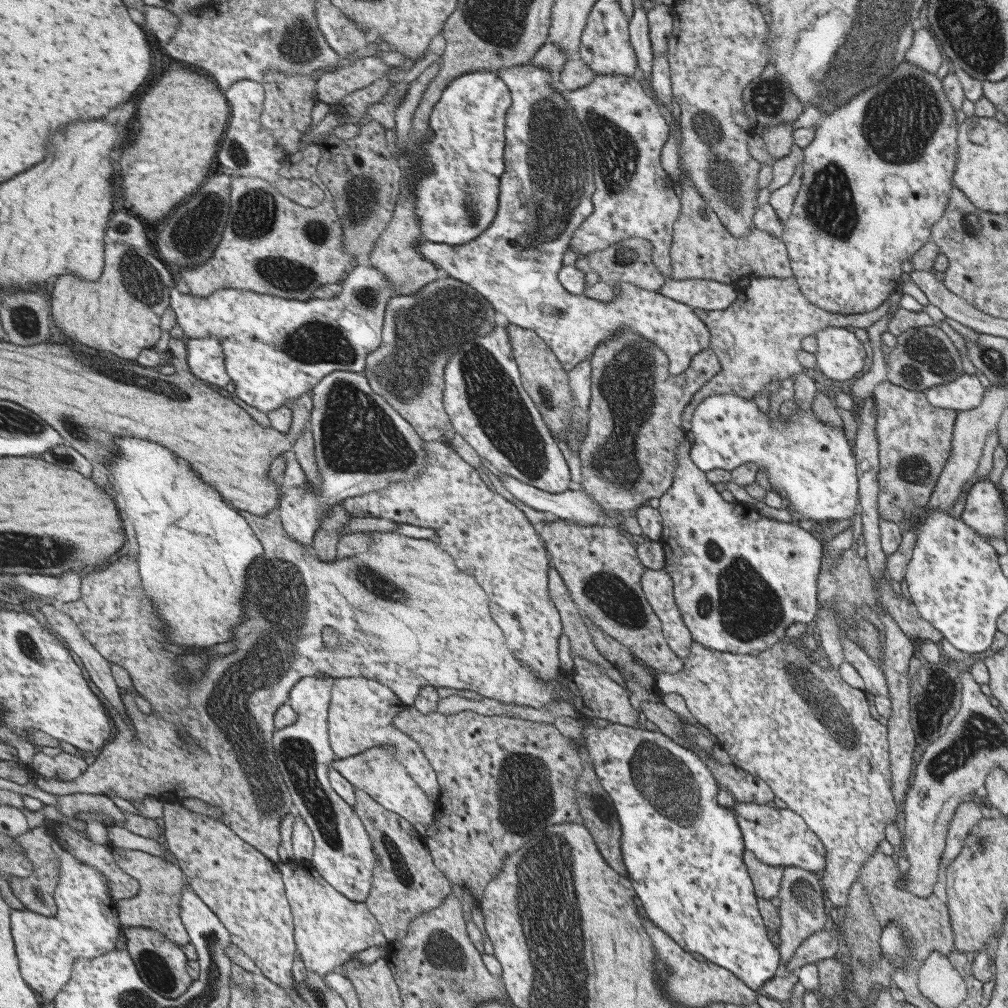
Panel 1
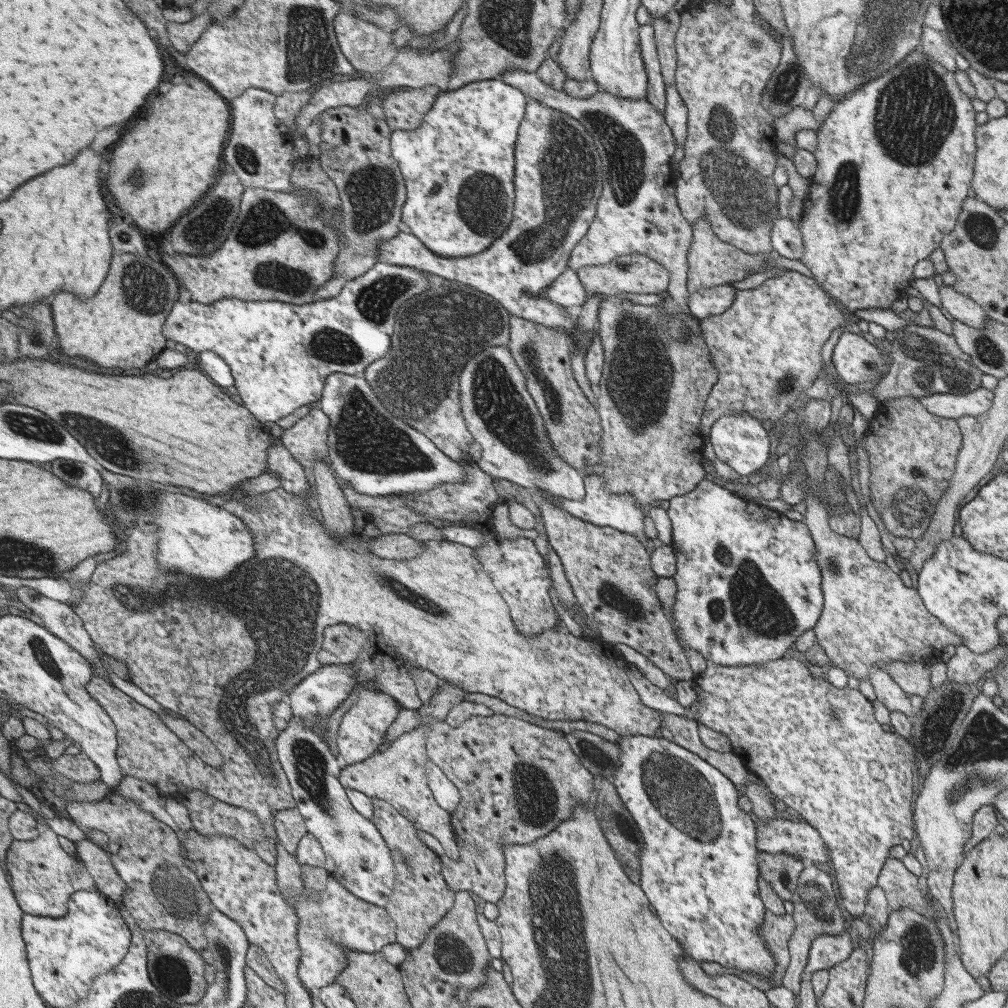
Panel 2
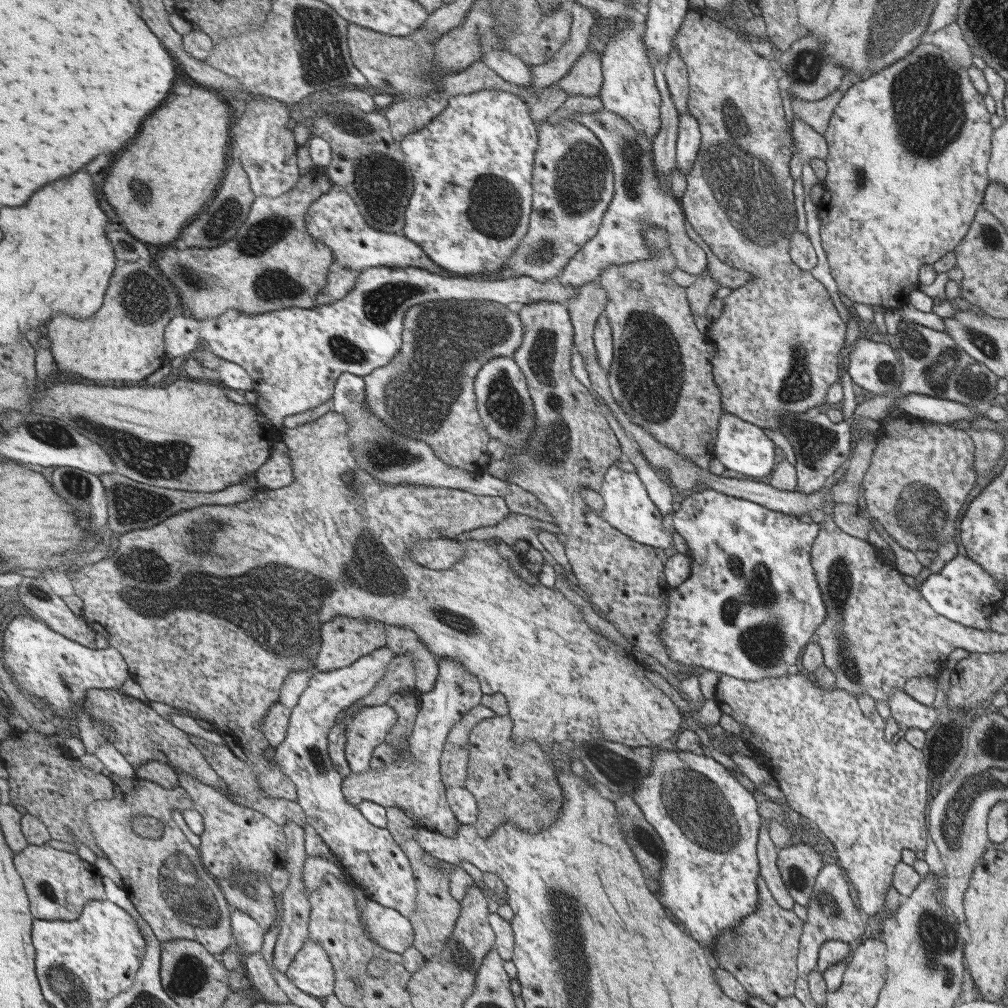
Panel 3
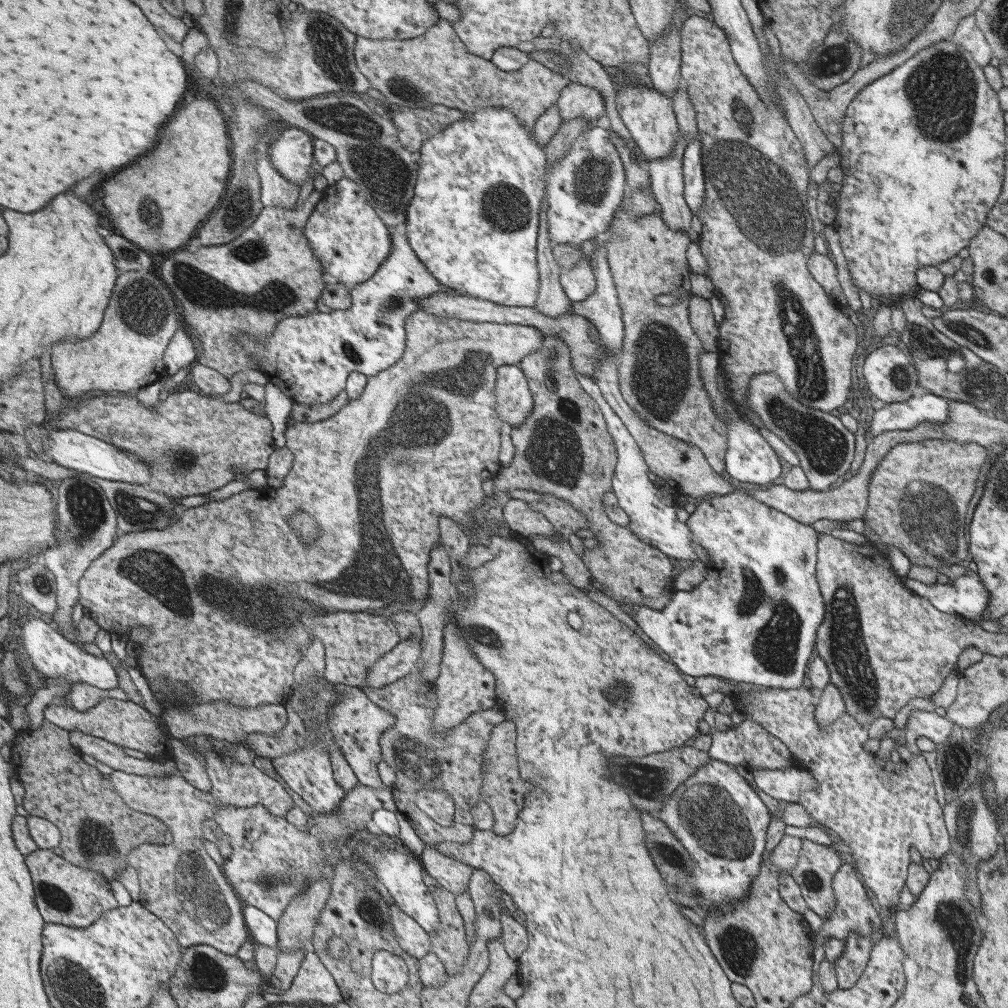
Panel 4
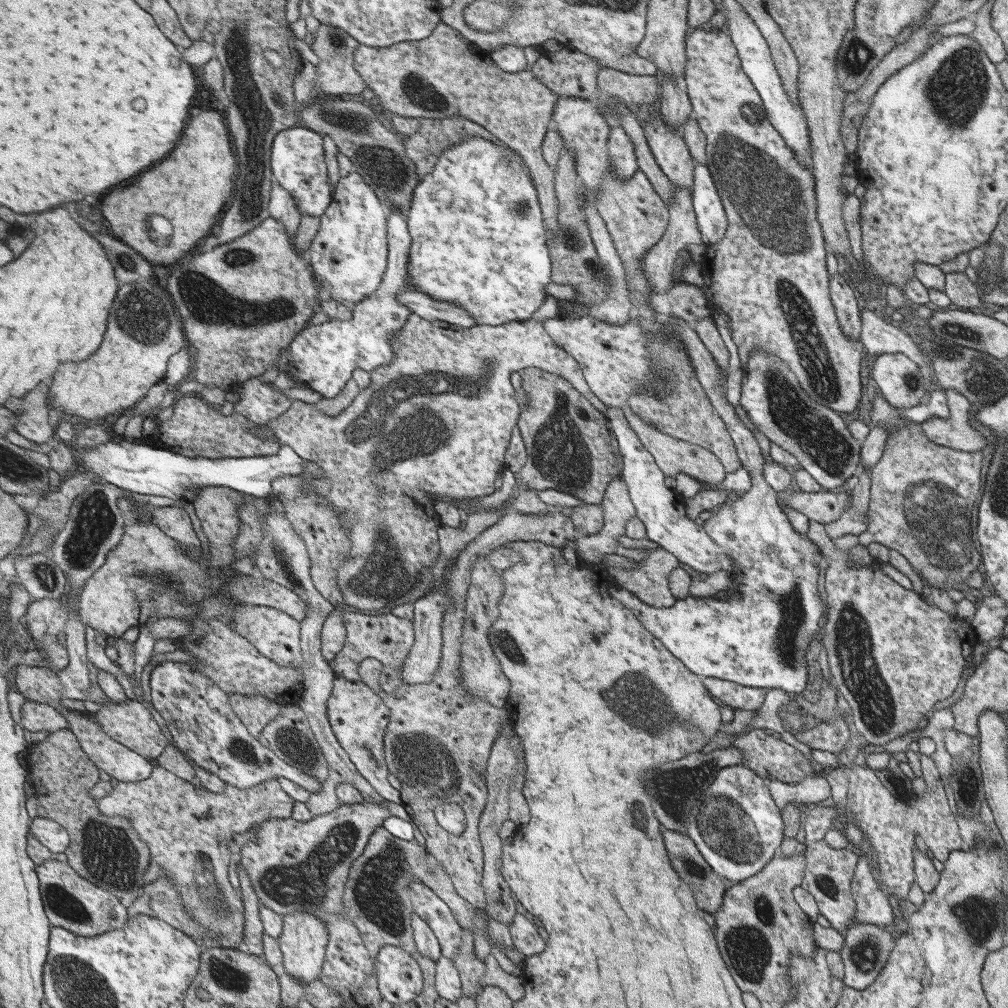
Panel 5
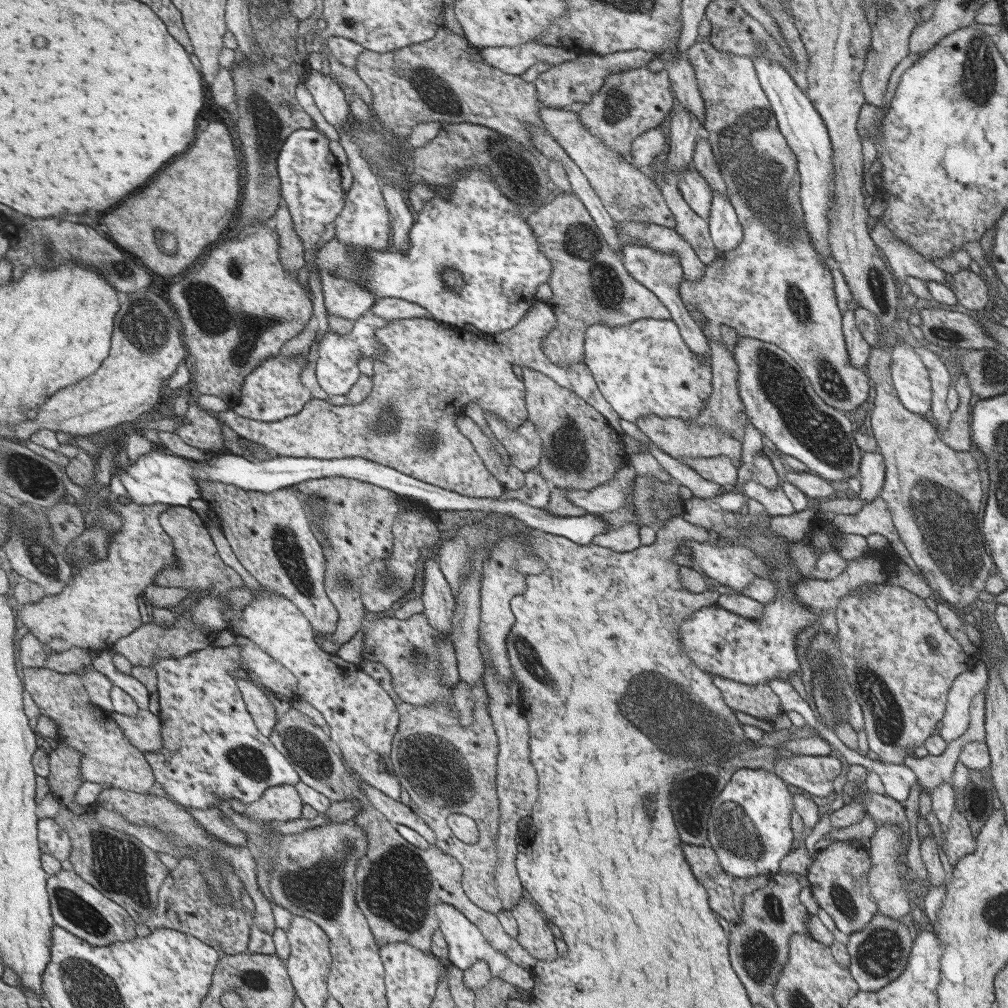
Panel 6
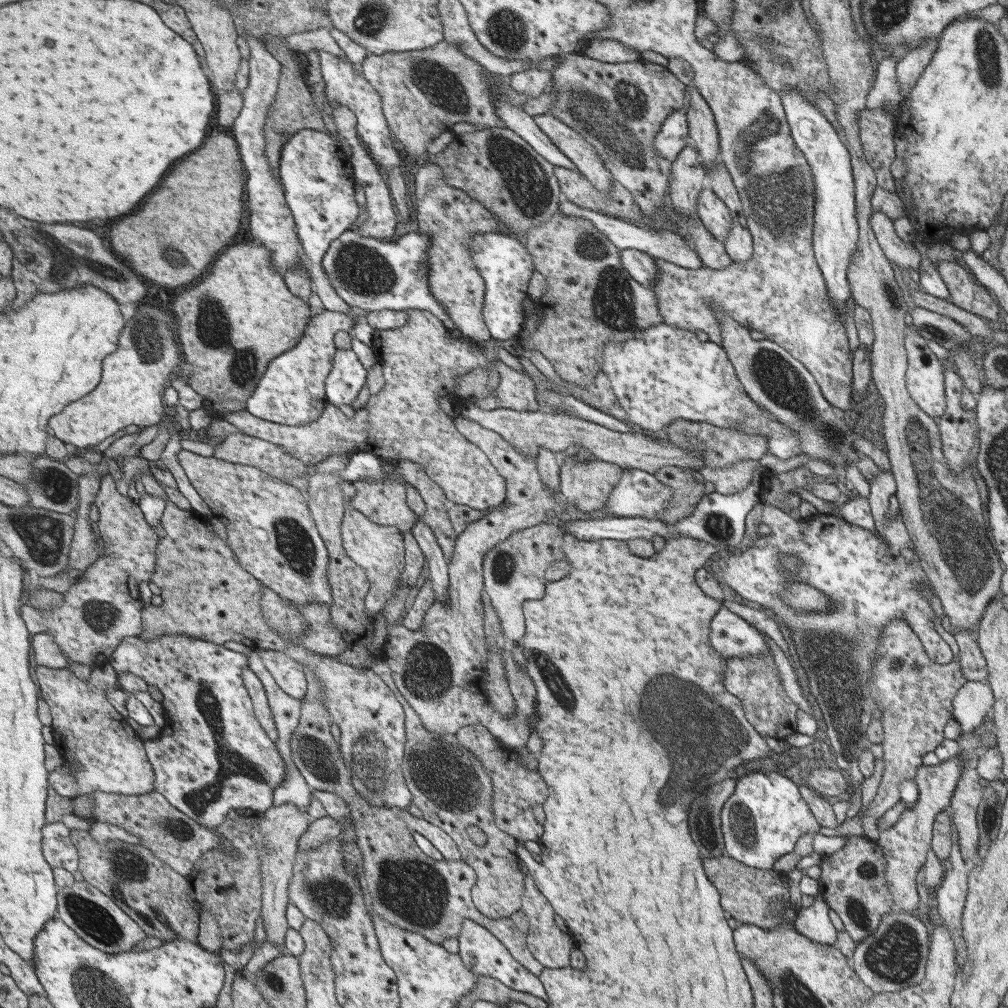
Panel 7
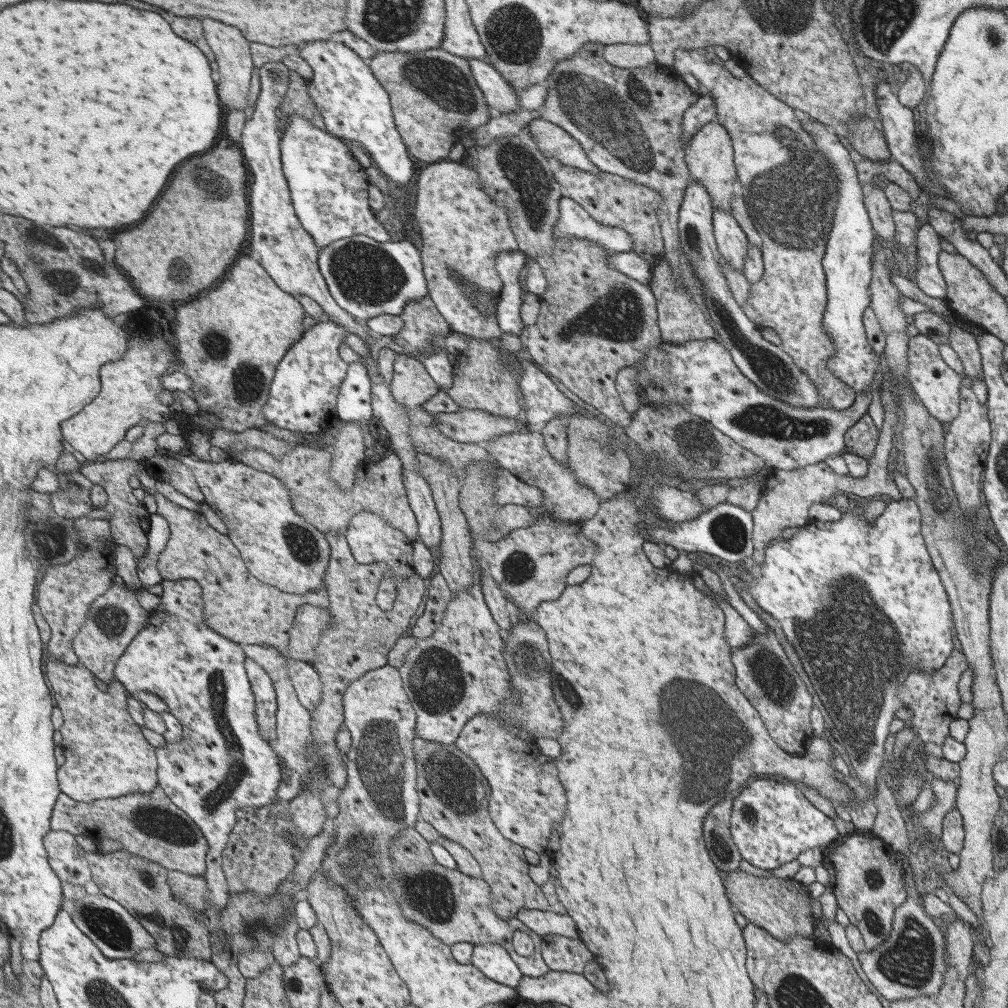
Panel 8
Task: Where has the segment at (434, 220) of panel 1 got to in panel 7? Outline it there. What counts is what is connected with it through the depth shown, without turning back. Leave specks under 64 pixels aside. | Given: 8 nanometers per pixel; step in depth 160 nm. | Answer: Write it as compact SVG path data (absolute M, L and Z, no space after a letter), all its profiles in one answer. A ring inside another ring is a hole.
M503 228L498 232L476 234L472 238L472 260L485 283L483 315L489 334L493 339L509 340L521 332L527 282L534 264L531 264L529 254L517 240L511 236L501 236L501 233L505 233ZM349 231L332 242L322 265L338 295L363 314L375 310L426 310L436 315L445 326L455 329L444 307L429 293L426 251L430 242L428 234L419 231L408 232L393 245Z

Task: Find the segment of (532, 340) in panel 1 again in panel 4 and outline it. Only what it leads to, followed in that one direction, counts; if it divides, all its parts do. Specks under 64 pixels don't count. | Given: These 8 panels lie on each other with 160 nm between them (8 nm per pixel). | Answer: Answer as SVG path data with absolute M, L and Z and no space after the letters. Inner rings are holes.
M546 185L543 192L545 196L539 206L537 238L535 238L535 257L537 258L537 271L539 272L539 290L537 290L537 301L533 306L541 314L551 318L563 316L569 312L571 306L567 300L567 295L561 292L559 286L559 268L555 264L555 247L549 240L547 231L547 195ZM546 334L545 342L543 342L538 350L535 351L535 354L531 353L528 357L523 357L519 366L521 366L523 372L525 372L528 386L532 389L533 412L529 414L529 417L521 425L514 426L510 430L511 442L513 443L514 448L514 458L509 467L502 466L500 472L496 474L497 478L499 478L499 482L495 482L495 488L499 488L499 490L532 490L541 494L549 493L575 506L575 508L588 520L588 526L585 529L593 532L596 536L594 539L598 542L597 545L591 549L585 548L584 555L581 557L581 562L583 562L585 568L591 572L591 582L601 583L601 586L603 586L601 593L617 602L619 608L627 614L633 614L632 607L636 606L643 606L646 609L651 609L653 611L664 609L675 593L675 590L672 587L673 566L671 566L671 562L669 562L669 558L667 558L668 555L662 554L660 550L657 550L656 547L652 547L648 543L641 542L629 529L617 526L617 523L614 523L608 517L607 512L603 510L602 496L606 492L611 491L611 474L613 474L613 468L616 468L615 452L613 452L614 440L611 440L611 436L605 432L606 424L604 423L604 417L601 414L601 411L596 407L596 403L589 395L583 394L583 390L579 388L579 384L577 384L575 378L573 378L573 370L571 370L571 364L569 364L568 345L560 338Z

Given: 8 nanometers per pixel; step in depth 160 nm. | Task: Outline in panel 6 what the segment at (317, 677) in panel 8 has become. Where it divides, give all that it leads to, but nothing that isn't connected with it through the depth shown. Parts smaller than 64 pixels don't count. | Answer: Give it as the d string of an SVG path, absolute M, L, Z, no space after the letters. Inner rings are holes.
M234 636L233 645L242 646L242 668L254 672L263 682L277 694L297 699L297 678L281 661L273 658L255 642L243 636Z

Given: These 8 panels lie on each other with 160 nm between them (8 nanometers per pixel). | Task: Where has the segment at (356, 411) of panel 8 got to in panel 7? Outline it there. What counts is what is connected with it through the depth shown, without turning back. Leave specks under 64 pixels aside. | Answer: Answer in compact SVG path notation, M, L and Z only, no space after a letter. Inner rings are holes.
M338 348L333 358L333 370L326 381L328 402L335 406L350 406L368 384L368 369L353 350Z

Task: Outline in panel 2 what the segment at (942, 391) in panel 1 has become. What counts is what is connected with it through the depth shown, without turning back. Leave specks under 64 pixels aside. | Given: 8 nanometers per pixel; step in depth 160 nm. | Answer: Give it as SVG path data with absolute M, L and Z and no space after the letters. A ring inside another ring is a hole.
M978 386L965 394L931 394L922 396L919 401L925 409L939 417L958 420L963 416L977 416L991 406L992 391Z

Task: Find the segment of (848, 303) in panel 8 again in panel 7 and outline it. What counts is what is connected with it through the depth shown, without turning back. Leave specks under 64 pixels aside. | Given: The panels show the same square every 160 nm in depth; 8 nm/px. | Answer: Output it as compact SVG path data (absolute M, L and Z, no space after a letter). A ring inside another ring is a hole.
M785 89L777 94L781 102L785 102L785 118L789 118L789 130L793 130L793 142L797 142L797 150L809 158L808 168L813 182L817 182L817 226L813 226L813 246L817 246L817 262L821 262L821 270L825 270L825 278L829 278L829 290L833 290L837 314L843 314L845 301L852 297L847 282L847 267L858 239L849 154L831 124L813 106L809 106L799 92Z

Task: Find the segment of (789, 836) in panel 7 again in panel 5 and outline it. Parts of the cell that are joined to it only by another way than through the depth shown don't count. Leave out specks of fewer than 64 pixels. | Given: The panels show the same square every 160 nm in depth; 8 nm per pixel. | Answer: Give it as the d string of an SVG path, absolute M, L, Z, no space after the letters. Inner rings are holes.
M727 765L715 772L707 789L697 787L685 799L690 809L682 821L686 835L696 843L703 860L725 881L738 883L759 873L776 856L784 839L781 814L766 783L749 767Z

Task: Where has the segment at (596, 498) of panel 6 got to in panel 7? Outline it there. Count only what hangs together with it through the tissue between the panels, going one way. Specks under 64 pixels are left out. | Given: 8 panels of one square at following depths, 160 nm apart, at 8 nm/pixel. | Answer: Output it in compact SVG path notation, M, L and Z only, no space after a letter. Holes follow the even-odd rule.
M622 469L619 482L613 487L604 508L615 517L653 518L668 505L672 490L653 477L652 471Z

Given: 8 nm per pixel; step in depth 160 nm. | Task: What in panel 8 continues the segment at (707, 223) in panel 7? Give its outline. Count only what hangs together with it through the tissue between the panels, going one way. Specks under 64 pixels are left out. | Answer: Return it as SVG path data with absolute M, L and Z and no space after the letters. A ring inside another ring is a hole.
M720 208L712 209L712 230L722 259L735 270L742 273L744 258L748 253L748 242L735 218Z

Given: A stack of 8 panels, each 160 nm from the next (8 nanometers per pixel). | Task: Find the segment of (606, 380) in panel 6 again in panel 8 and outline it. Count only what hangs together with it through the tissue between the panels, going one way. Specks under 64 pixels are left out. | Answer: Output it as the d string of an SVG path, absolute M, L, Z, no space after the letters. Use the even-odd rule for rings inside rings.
M712 338L705 340L689 340L687 342L675 342L675 343L665 343L661 342L655 348L652 346L642 353L641 360L638 361L635 366L637 370L637 380L639 381L639 388L637 389L639 403L644 402L643 406L656 407L657 405L666 405L667 403L677 403L681 405L689 414L695 415L696 417L702 418L707 422L710 422L718 431L721 431L724 435L728 435L732 438L739 446L745 447L749 452L758 456L764 462L764 466L770 470L795 470L796 468L803 468L808 464L815 464L825 460L827 457L834 455L839 455L841 448L843 448L843 434L849 426L853 426L863 414L867 412L867 406L870 403L871 396L869 390L864 390L856 394L856 398L853 404L845 410L835 410L831 409L825 404L819 405L819 408L809 407L796 407L791 406L789 403L781 402L776 398L771 398L768 394L765 394L760 388L756 386L756 383L751 382L748 378L745 378L744 374L741 374L740 369L732 362L731 352L722 344L718 343Z

